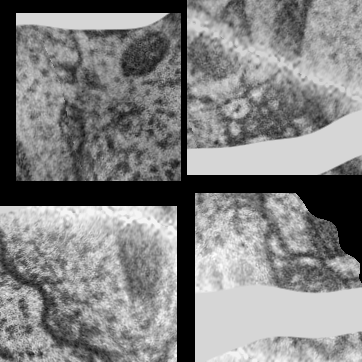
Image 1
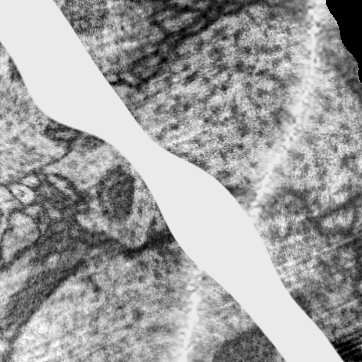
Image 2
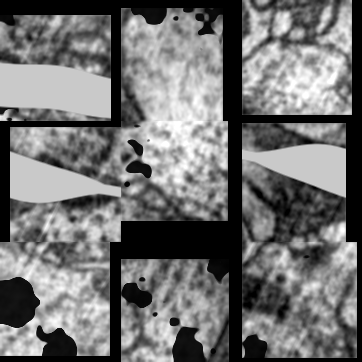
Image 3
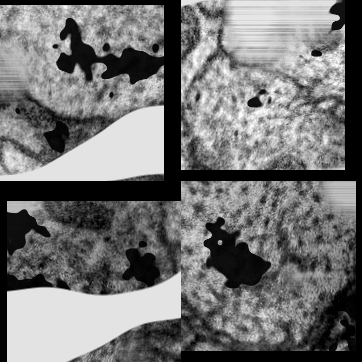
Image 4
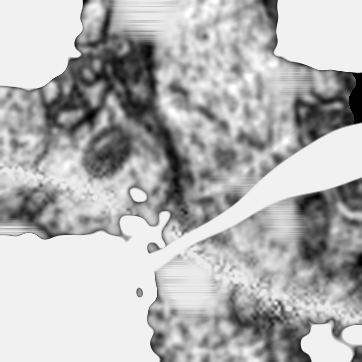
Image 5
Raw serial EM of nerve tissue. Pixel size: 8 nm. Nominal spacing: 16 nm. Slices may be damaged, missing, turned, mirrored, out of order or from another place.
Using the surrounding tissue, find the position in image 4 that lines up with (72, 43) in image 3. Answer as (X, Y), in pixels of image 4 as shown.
(155, 342)

